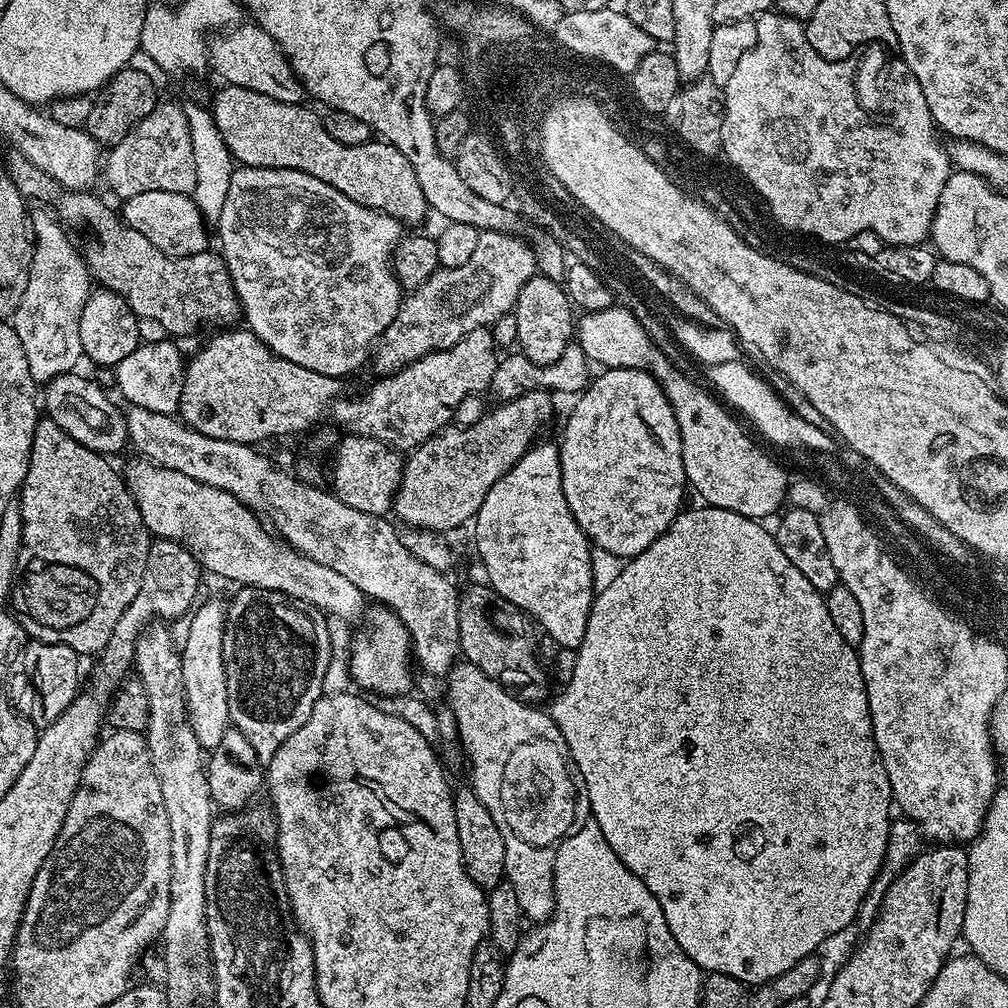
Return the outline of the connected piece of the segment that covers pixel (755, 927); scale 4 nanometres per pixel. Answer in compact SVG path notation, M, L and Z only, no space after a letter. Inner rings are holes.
M699 506L699 507L700 507L700 508L692 508L692 509L690 509L690 508L691 508L691 507L689 507L689 508L688 508L688 509L687 509L687 510L684 510L684 511L681 511L681 513L680 513L680 515L679 515L679 516L676 516L676 517L675 517L675 518L674 518L674 522L673 522L673 523L672 523L672 525L670 525L670 526L669 526L669 527L668 527L668 528L667 528L667 529L666 529L666 531L665 531L665 532L663 532L663 534L661 534L661 536L659 536L659 538L657 538L657 539L656 539L656 541L655 541L655 542L653 542L653 543L652 543L652 545L651 545L651 546L650 546L650 547L649 547L649 548L647 548L647 549L646 549L646 550L642 550L642 554L638 554L638 555L637 555L637 556L633 556L633 557L631 557L631 559L629 559L629 560L628 560L628 561L627 561L627 563L625 563L625 564L628 564L628 565L626 565L626 566L625 566L625 568L624 568L624 569L622 569L622 570L621 570L621 572L620 572L620 573L618 573L618 574L617 574L617 576L616 576L616 577L614 577L614 578L613 578L613 580L612 580L612 581L610 581L610 582L609 582L609 584L608 584L608 585L606 585L606 586L605 586L605 588L604 588L604 589L602 589L602 590L601 590L601 592L600 592L600 589L599 589L599 591L597 591L597 592L596 592L596 593L595 593L595 596L594 596L594 599L593 599L593 602L592 602L592 609L591 609L591 610L590 610L590 618L589 618L589 619L588 619L588 621L587 621L587 622L586 622L586 634L585 634L585 635L584 635L584 637L583 637L583 638L582 638L582 642L581 642L581 643L580 643L580 646L579 646L579 648L577 648L577 649L575 649L575 652L574 652L574 656L576 656L576 665L574 665L574 666L573 666L573 668L572 668L572 677L570 677L570 678L569 678L569 680L568 680L568 685L566 685L566 686L565 686L565 688L564 688L564 689L562 689L562 690L561 690L561 692L560 692L560 693L558 693L558 694L557 694L557 696L556 696L556 693L555 693L555 695L553 695L553 696L552 696L552 697L551 697L551 700L550 700L550 705L551 705L551 704L552 704L552 708L551 708L551 707L550 707L550 715L551 715L551 718L552 718L552 721L554 721L554 722L555 722L555 723L556 723L556 725L557 725L557 726L558 726L558 730L559 730L559 731L560 731L560 733L561 733L561 734L562 734L562 738L566 738L566 746L570 746L570 754L571 754L571 755L572 755L572 757L573 757L573 758L574 758L574 762L575 762L575 763L576 763L576 771L577 771L577 772L579 772L579 774L580 774L580 778L581 778L581 780L583 780L583 782L584 782L584 791L585 791L585 793L586 793L586 795L587 795L587 796L588 796L588 797L589 797L589 798L590 798L590 806L591 806L591 807L592 807L592 814L591 814L591 819L593 819L593 820L595 820L595 822L596 822L596 824L597 824L597 826L598 826L598 827L600 827L600 829L601 829L601 830L602 830L602 834L603 834L603 836L604 836L604 837L605 837L605 838L606 838L606 842L610 842L610 850L614 850L614 854L618 854L618 858L619 858L619 859L620 859L620 861L621 861L621 862L623 862L623 864L624 864L624 865L626 865L626 866L627 866L627 867L628 867L628 869L629 869L629 870L631 870L631 871L632 871L632 872L633 872L633 873L634 873L634 875L635 875L635 876L636 876L636 877L637 877L637 878L639 878L639 879L640 879L640 880L641 880L641 881L642 881L642 882L643 882L643 884L644 884L644 885L645 885L645 886L646 886L646 887L647 887L647 888L648 888L648 889L649 889L649 890L650 890L650 894L654 894L654 898L658 898L658 906L662 906L662 914L663 914L663 915L664 915L664 917L665 917L665 918L666 918L666 926L670 926L670 934L674 934L674 942L678 942L678 946L679 946L679 947L680 947L680 949L682 949L682 950L683 950L683 952L684 952L684 953L685 953L685 954L686 954L686 955L688 955L688 957L689 957L689 958L690 958L690 959L692 959L692 961L694 961L694 962L695 962L695 963L696 963L696 965L698 965L698 966L699 966L699 967L700 967L700 968L701 968L701 969L702 969L702 970L703 970L703 971L704 971L704 972L705 972L705 973L710 973L710 972L725 972L725 973L726 973L726 974L730 974L730 975L731 975L731 976L733 976L733 977L734 977L734 978L738 978L738 979L739 979L739 980L741 980L741 982L742 982L742 983L744 983L744 985L745 985L745 986L759 986L759 985L762 985L762 984L764 984L764 983L766 983L766 982L767 982L767 981L768 981L768 980L770 980L770 979L774 979L774 978L778 978L778 976L779 976L779 975L782 975L782 974L784 974L784 973L785 973L785 972L786 972L786 970L790 970L790 968L791 968L791 967L792 967L792 966L794 966L794 965L795 965L795 964L796 964L796 963L798 963L798 962L800 962L800 961L802 961L802 960L803 960L803 959L806 959L806 958L808 958L808 957L811 957L811 956L812 956L812 955L813 955L813 953L815 953L815 952L816 952L816 951L814 951L814 950L815 950L815 948L816 948L816 947L818 947L818 946L819 946L819 944L824 944L824 943L826 943L826 942L827 942L827 940L828 940L828 939L830 939L830 938L831 938L831 936L836 936L836 935L838 935L838 934L839 934L839 932L840 932L840 931L842 931L842 930L843 930L843 928L848 928L848 927L850 927L850 926L851 926L851 924L852 924L852 920L853 920L853 924L854 924L854 921L855 921L855 920L856 920L856 919L857 919L857 917L859 917L859 914L860 914L860 907L861 907L861 906L862 906L862 902L863 902L863 901L864 901L864 899L865 899L865 898L866 898L866 894L867 894L867 893L868 893L868 891L869 891L869 890L870 890L870 886L871 886L871 885L872 885L872 884L873 884L873 882L874 882L874 881L876 881L876 875L877 875L877 874L878 874L878 873L879 873L879 872L880 872L880 867L881 867L881 866L882 866L882 862L883 862L883 861L884 861L884 855L885 855L885 854L886 854L886 842L887 842L887 841L888 841L888 835L889 835L889 834L890 834L890 826L891 826L891 825L892 825L892 821L893 821L893 819L894 819L894 801L893 801L893 798L892 798L892 787L891 787L891 786L890 786L890 778L889 778L889 777L888 777L888 775L887 775L887 774L886 774L886 766L885 766L885 765L884 765L884 763L883 763L883 762L882 762L882 758L881 758L881 757L880 757L880 751L879 751L879 750L878 750L878 746L877 746L877 745L876 745L876 743L875 743L875 742L874 742L874 734L873 734L873 733L872 733L872 719L871 719L871 718L870 718L870 710L869 710L869 709L868 709L868 699L867 699L867 698L866 698L866 686L865 686L865 685L864 685L864 679L863 679L863 678L862 678L862 666L861 666L861 665L860 665L860 657L859 657L859 655L858 655L858 652L857 652L857 649L856 649L856 648L855 648L855 647L853 647L853 645L851 645L851 644L848 644L848 643L847 643L847 642L846 642L846 638L842 638L842 634L838 634L838 629L837 629L837 628L835 628L835 627L834 627L834 621L833 621L833 620L831 620L831 619L830 619L830 610L826 610L826 602L825 602L825 601L824 601L824 596L823 596L823 595L822 595L822 594L821 594L821 593L820 593L820 592L819 592L819 591L818 591L818 590L814 590L814 586L810 586L810 581L808 581L808 580L807 580L807 578L805 578L805 577L804 577L804 576L803 576L803 575L802 575L802 574L801 574L801 573L800 573L800 571L799 571L799 570L798 570L798 569L796 569L796 568L795 568L795 567L794 567L794 562L790 562L790 558L786 558L786 554L782 554L782 546L778 546L778 542L777 542L777 541L776 541L776 537L775 537L775 535L773 535L773 533L772 533L772 532L771 532L771 531L769 531L769 529L768 529L768 532L767 532L767 530L766 530L766 529L764 529L764 528L763 528L763 527L764 527L764 526L765 526L765 525L764 525L764 524L763 524L763 523L761 523L761 521L759 521L759 520L752 520L752 519L750 519L750 518L749 518L749 516L743 516L743 515L742 515L742 514L738 514L738 513L737 513L737 512L735 512L735 511L734 511L734 510L722 510L722 509L721 509L721 508L714 508L714 507L711 507L711 506Z

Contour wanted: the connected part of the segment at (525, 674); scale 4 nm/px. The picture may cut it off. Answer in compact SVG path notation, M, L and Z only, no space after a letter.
M471 586L463 589L460 596L460 651L463 659L485 672L491 680L497 680L505 688L515 690L521 700L533 706L539 705L539 700L547 701L550 696L548 676L526 637L511 636L492 621L487 608L492 603L497 603L497 600L496 593L488 586L480 592L476 592Z

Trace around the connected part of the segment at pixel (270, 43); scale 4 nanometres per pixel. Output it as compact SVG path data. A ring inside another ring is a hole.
M244 22L239 26L229 27L223 34L225 36L211 41L210 68L221 76L224 84L242 86L246 90L278 98L278 102L298 104L305 99L304 86L285 58L278 42L274 42L274 38L270 38L270 34L266 34L255 22Z

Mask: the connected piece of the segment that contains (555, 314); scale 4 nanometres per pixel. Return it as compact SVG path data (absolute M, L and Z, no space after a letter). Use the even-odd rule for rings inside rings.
M543 274L530 277L522 286L516 299L514 317L517 324L515 343L530 362L535 364L553 364L562 358L562 354L574 340L574 305L564 291L563 283L551 280Z

